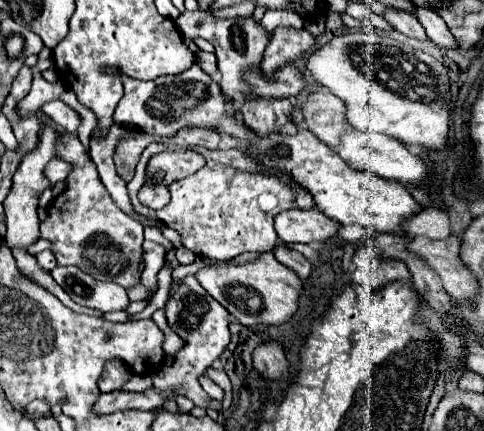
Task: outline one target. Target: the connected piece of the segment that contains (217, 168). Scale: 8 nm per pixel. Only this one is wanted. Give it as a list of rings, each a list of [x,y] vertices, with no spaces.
[[[151,144],[141,154],[135,176],[131,182],[127,182],[127,192],[133,208],[139,214],[159,218],[169,228],[177,230],[183,238],[183,246],[197,256],[229,260],[241,252],[271,252],[279,242],[279,236],[273,228],[273,218],[279,212],[291,208],[315,208],[313,196],[301,184],[295,184],[295,180],[291,180],[283,172],[261,168],[251,154],[239,148],[209,150],[203,146],[193,146],[191,150],[205,156],[205,166],[195,174],[173,182],[169,186],[171,202],[161,210],[151,210],[139,202],[137,194],[145,182],[145,168],[149,158],[163,150],[165,144]]]

